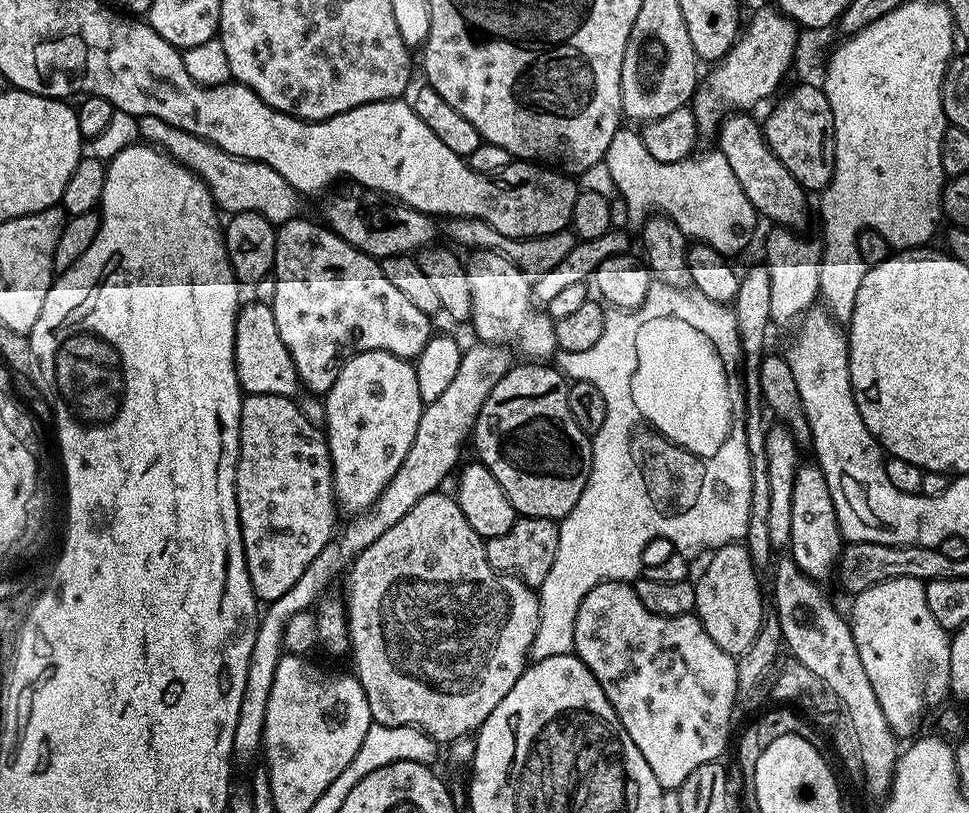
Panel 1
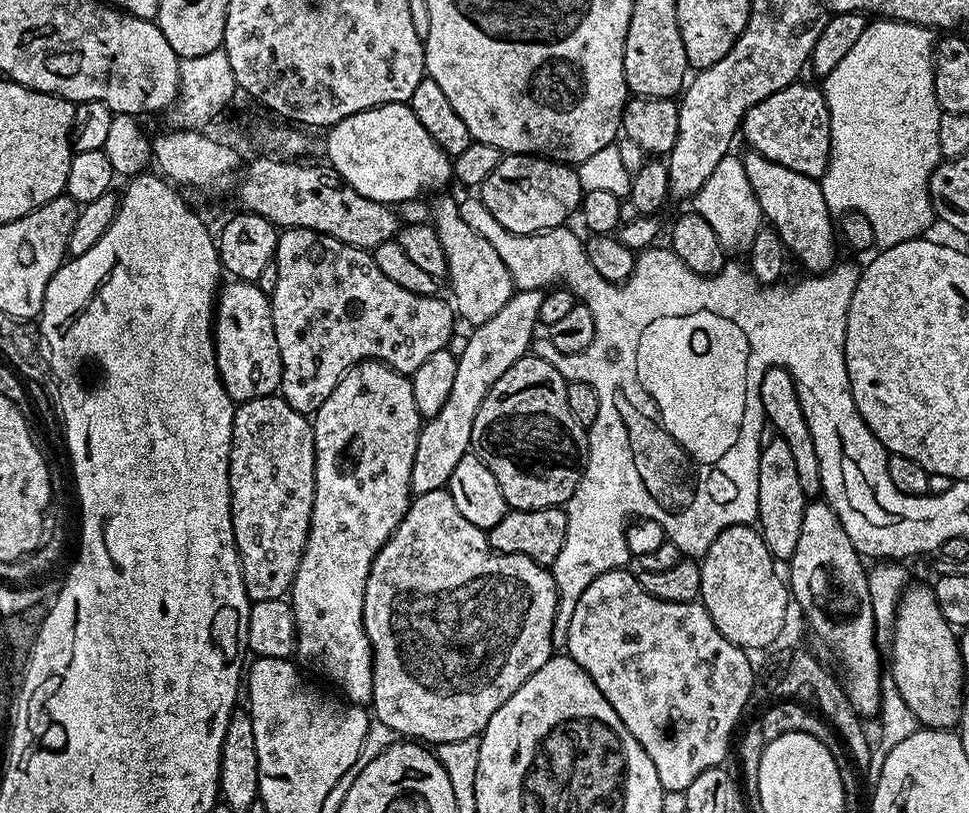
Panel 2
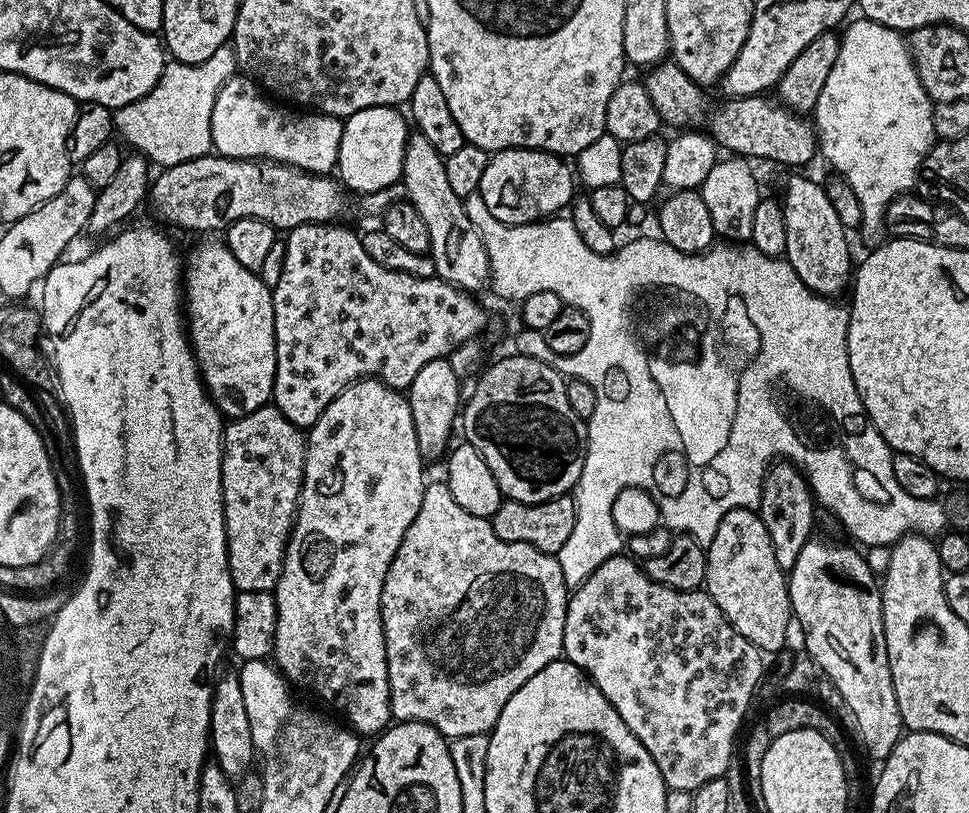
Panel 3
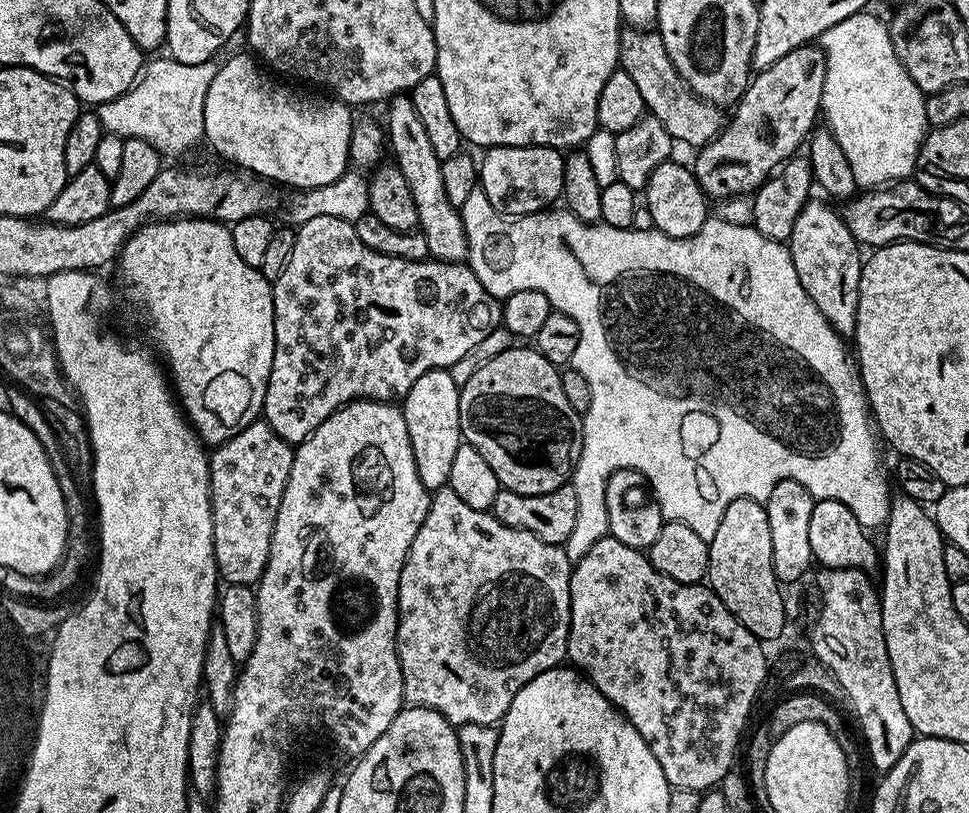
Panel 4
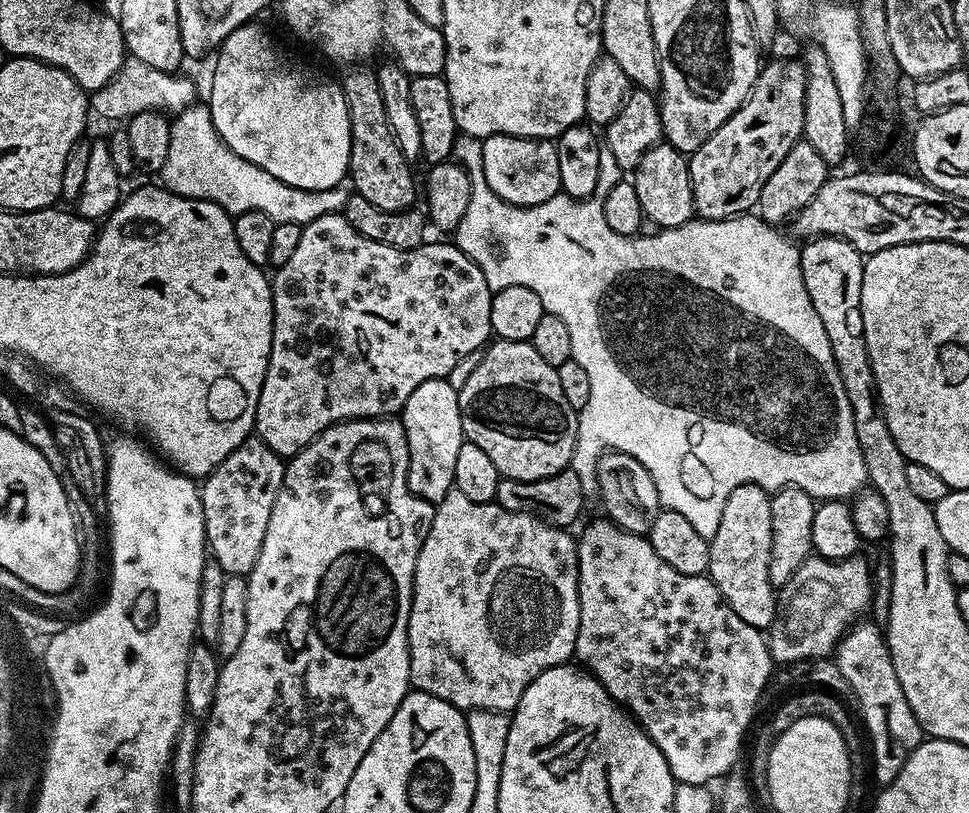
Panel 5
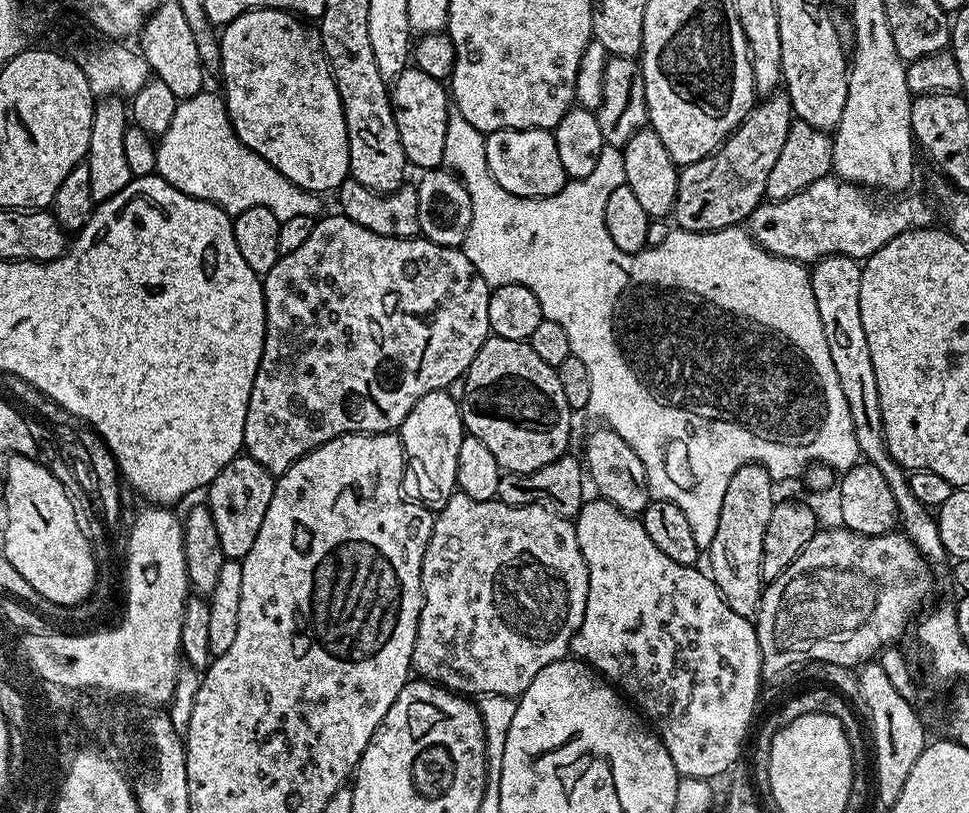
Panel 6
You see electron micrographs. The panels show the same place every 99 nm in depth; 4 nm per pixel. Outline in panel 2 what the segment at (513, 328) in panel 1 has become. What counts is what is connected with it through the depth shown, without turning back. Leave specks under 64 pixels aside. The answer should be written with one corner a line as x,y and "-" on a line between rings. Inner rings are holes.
440,196
436,201
431,201
430,207
431,223
446,254
446,280
452,283
451,299
455,315
463,323
465,320
468,326
482,324
494,317
514,293
510,270
506,270
506,262
498,258
498,250
494,250
494,246
490,246
490,242
486,242
486,238
482,238
482,234
478,234
478,230
474,230
474,226
469,226
460,216
457,197

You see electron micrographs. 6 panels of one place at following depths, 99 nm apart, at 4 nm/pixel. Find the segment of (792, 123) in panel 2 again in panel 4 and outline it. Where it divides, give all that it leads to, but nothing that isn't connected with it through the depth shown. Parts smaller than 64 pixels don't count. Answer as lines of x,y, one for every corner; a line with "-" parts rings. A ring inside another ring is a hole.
625,27
620,34
619,67
638,85
647,115
658,118
677,145
689,144
692,150
699,150
725,128
721,105
709,102
688,87
674,62
670,62
659,31

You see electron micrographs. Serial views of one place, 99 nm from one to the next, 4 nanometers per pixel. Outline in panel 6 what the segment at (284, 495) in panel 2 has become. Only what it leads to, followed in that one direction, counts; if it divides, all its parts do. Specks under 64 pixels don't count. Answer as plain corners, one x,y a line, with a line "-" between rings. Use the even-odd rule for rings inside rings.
241,454
235,456
214,478
206,489
206,503
214,518
214,527
218,530
218,538
222,542
222,554
225,560
242,561
250,549
254,547
254,538
258,538
258,529
262,526
262,518
266,518
266,510
270,507
270,498
274,494
277,477
262,466
253,456

